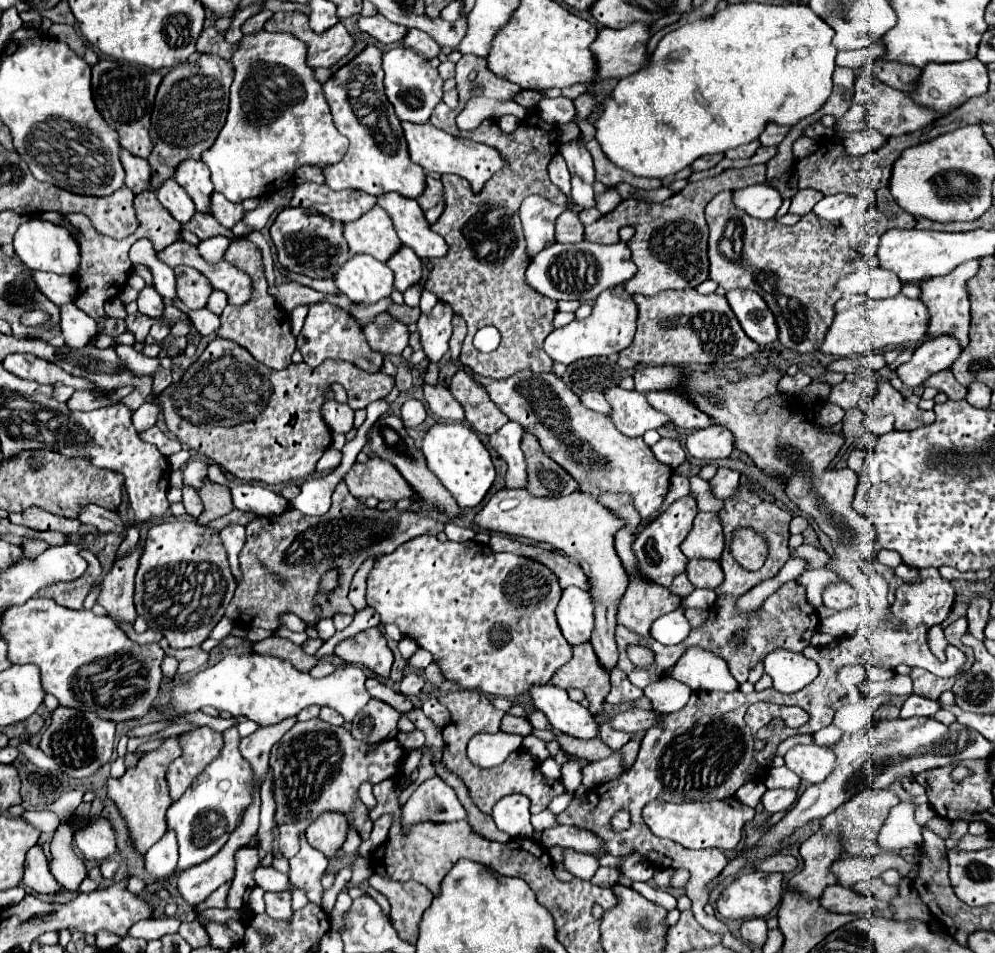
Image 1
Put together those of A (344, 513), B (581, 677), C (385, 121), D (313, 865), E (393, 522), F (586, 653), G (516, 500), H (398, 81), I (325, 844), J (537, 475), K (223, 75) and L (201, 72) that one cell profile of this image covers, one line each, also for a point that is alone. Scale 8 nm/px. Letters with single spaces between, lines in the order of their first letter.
A E
B F
C
D
G
H
I
J
K L

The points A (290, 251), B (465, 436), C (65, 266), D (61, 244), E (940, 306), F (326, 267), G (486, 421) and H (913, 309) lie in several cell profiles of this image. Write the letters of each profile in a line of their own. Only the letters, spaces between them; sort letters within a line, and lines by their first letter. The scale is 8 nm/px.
A F
B
C D
E
G
H

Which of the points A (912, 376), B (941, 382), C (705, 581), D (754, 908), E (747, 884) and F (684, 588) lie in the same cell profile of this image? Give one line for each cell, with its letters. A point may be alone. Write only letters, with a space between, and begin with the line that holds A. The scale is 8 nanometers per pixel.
A
B
C
D E
F

